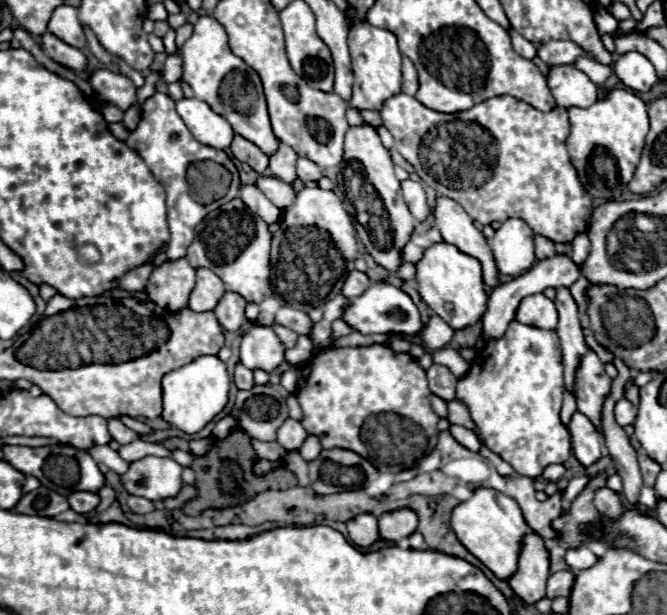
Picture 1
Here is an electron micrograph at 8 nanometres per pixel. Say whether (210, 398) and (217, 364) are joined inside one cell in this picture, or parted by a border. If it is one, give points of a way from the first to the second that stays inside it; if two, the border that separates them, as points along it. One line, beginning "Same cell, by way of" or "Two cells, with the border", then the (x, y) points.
Same cell, by way of (219, 381)

